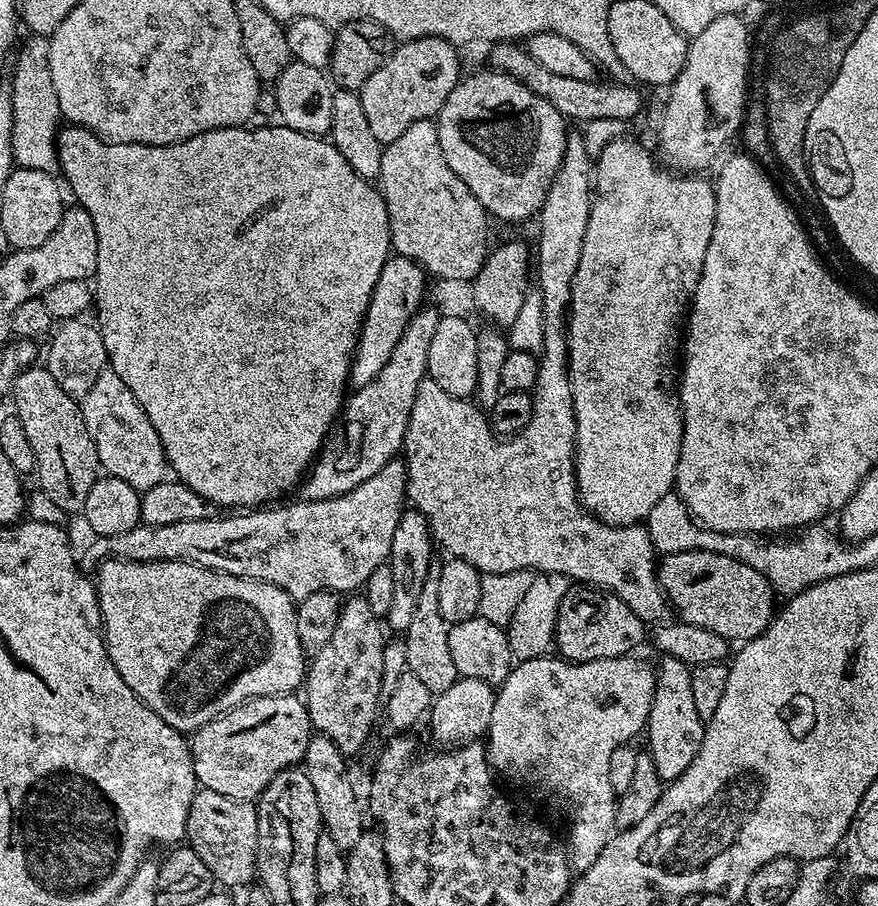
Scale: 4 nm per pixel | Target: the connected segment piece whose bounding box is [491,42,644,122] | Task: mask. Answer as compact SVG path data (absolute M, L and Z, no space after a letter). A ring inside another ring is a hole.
M496 42L491 45L491 48L491 67L495 71L505 72L518 78L530 90L534 90L536 94L546 98L546 102L550 102L550 106L554 106L554 110L558 110L569 121L587 122L594 119L618 119L630 122L639 114L640 107L644 104L643 98L640 97L639 90L641 91L641 89L631 83L628 83L629 85L620 84L624 82L596 84L595 79L565 78L563 74L553 74L552 71L546 70L546 66L542 66L541 63L534 60L523 43ZM631 86L637 89L631 88Z

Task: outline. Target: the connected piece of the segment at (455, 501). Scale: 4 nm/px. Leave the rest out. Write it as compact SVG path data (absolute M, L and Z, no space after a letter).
M569 135L562 166L538 213L540 237L536 240L536 248L534 244L534 270L540 274L538 291L542 298L544 346L539 357L540 378L534 389L534 414L530 422L519 434L501 438L492 431L485 409L471 399L446 394L438 382L425 378L418 386L418 394L414 394L414 410L410 410L402 449L402 459L408 466L406 496L411 507L427 518L433 541L439 547L441 544L449 557L470 562L470 566L482 574L506 574L524 569L531 569L536 574L562 574L569 581L613 592L638 614L640 620L660 622L669 615L670 603L657 580L658 553L645 525L604 524L584 507L576 484L576 415L572 375L568 372L567 319L572 301L572 279L582 258L582 242L590 222L593 195L594 158L587 152L583 135Z

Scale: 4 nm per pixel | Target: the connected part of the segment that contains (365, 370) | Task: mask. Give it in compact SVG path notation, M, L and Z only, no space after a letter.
M389 255L382 266L382 274L378 274L378 282L374 286L374 294L370 298L370 306L364 315L364 324L360 328L360 340L356 344L356 359L352 362L350 384L353 389L366 386L390 362L390 354L394 354L394 346L406 330L406 326L415 318L416 312L425 303L424 267L418 262L398 256Z

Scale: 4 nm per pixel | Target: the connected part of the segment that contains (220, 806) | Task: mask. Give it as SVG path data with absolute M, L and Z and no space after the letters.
M200 788L194 794L194 802L190 802L186 844L199 854L202 862L206 862L217 885L225 884L220 885L225 889L251 885L257 879L258 814L255 803L226 798L226 794Z

